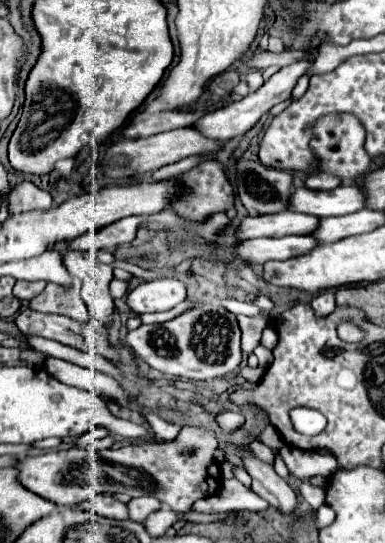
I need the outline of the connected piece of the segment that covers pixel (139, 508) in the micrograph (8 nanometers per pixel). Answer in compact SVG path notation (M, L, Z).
M138 497L138 499L132 499L128 503L128 509L130 509L130 519L132 521L144 521L150 513L158 511L162 505L156 497Z

